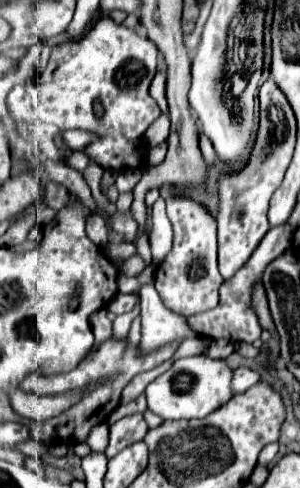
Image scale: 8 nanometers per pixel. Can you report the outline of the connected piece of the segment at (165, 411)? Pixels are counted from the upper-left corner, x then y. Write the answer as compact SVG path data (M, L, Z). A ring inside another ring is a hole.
M207 355L179 359L147 387L149 409L163 419L203 419L233 397L231 377L233 369L225 359L211 359Z

